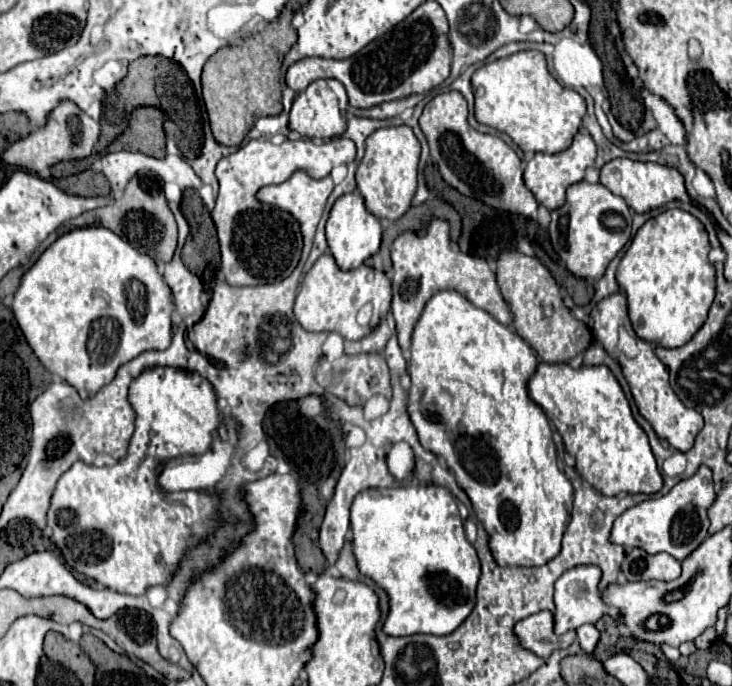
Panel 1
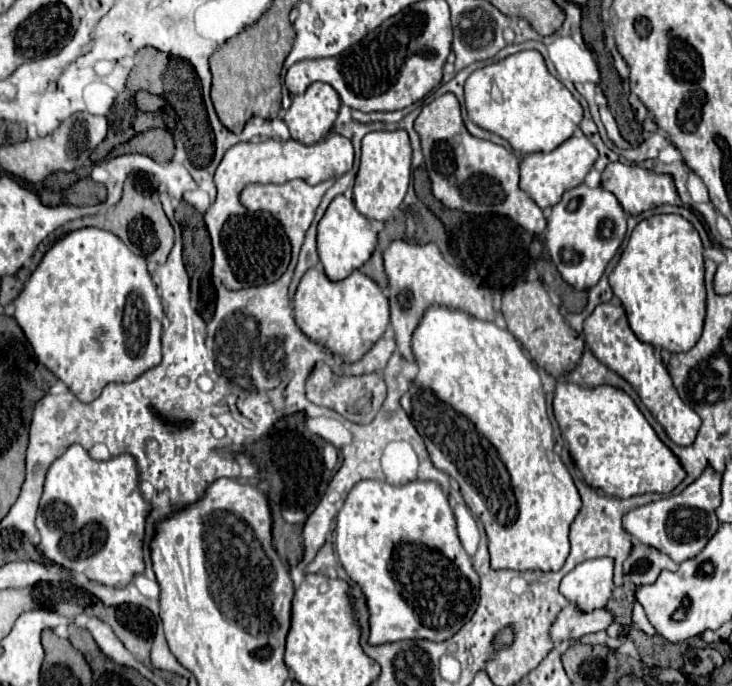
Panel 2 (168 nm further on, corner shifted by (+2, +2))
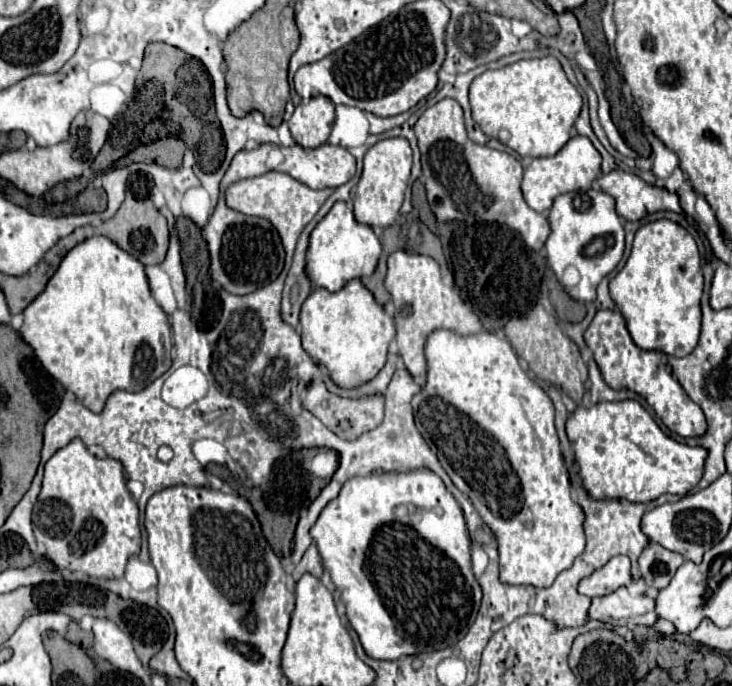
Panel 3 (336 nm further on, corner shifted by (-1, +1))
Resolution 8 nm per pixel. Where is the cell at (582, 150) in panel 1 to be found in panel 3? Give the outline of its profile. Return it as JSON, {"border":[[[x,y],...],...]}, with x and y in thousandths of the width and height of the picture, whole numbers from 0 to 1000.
{"border":[[[783,198],[758,227],[753,230],[731,230],[720,245],[712,268],[712,280],[717,286],[717,294],[734,306],[745,309],[753,303],[755,292],[764,283],[783,280],[783,277],[805,277],[810,262],[821,251],[821,224],[813,219],[807,204],[802,198]]]}

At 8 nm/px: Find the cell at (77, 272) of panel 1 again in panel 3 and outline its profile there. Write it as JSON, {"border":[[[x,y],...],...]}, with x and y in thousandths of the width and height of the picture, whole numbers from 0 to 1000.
{"border":[[[143,344],[105,356],[83,382],[64,420],[34,449],[29,493],[45,507],[59,536],[124,601],[138,601],[157,569],[190,571],[234,534],[234,478],[228,458],[206,431],[198,388]]]}

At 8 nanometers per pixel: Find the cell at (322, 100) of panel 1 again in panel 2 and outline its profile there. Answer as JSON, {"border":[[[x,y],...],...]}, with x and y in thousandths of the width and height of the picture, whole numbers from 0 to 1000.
{"border":[[[434,118],[399,144],[396,159],[388,165],[388,179],[399,203],[423,211],[454,191],[462,162],[464,138],[454,124]]]}

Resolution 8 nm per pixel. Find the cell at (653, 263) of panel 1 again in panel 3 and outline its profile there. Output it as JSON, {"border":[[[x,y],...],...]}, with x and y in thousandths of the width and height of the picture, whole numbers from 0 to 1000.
{"border":[[[898,321],[873,332],[865,350],[862,373],[857,376],[851,394],[832,411],[832,429],[843,443],[843,449],[848,452],[865,499],[876,510],[898,510],[911,513],[917,519],[939,519],[955,499],[958,426],[960,426],[960,399],[952,356],[936,332],[930,332],[917,321]]]}

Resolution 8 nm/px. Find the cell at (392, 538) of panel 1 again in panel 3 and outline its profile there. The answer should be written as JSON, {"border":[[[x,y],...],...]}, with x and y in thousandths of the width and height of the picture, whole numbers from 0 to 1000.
{"border":[[[567,682],[559,688],[526,688],[526,691],[477,697],[469,706],[466,717],[439,743],[433,761],[425,767],[422,778],[433,793],[441,828],[449,834],[452,848],[463,860],[463,872],[471,883],[474,904],[477,904],[480,915],[490,924],[490,936],[507,959],[540,962],[540,959],[551,959],[556,953],[575,953],[575,950],[592,950],[592,948],[605,948],[605,945],[622,942],[638,924],[641,913],[649,907],[649,898],[652,898],[652,889],[657,880],[657,854],[643,834],[643,784],[641,784],[638,767],[635,767],[635,755],[633,755],[633,743],[630,743],[627,732],[619,726],[619,720],[608,711],[605,700],[592,685]]]}

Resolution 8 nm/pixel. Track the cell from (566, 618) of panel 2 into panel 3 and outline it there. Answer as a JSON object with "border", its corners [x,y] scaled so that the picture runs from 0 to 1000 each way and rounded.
{"border":[[[846,857],[837,866],[810,872],[802,904],[821,904],[835,913],[865,915],[867,910],[892,913],[898,901],[900,898],[895,895],[895,869],[889,869],[887,863],[862,869],[857,857]]]}

